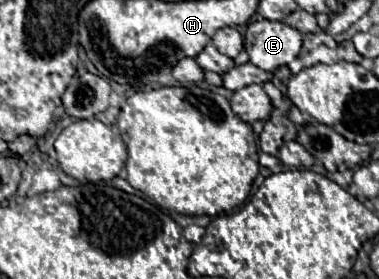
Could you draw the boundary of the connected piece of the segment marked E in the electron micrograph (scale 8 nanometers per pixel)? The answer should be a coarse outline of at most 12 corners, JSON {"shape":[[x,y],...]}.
{"shape":[[253,20],[249,62],[261,70],[289,64],[303,34],[285,22]]}

